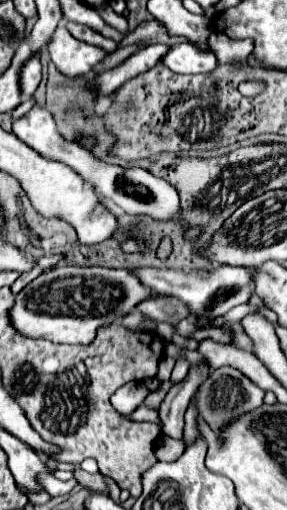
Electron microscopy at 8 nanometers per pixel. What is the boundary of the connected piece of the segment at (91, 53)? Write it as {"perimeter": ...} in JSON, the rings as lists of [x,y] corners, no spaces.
{"perimeter":[[[64,26],[56,28],[46,50],[56,68],[66,76],[88,74],[108,56],[108,52],[104,52],[102,48],[94,48],[94,44],[84,44],[76,40]]]}

